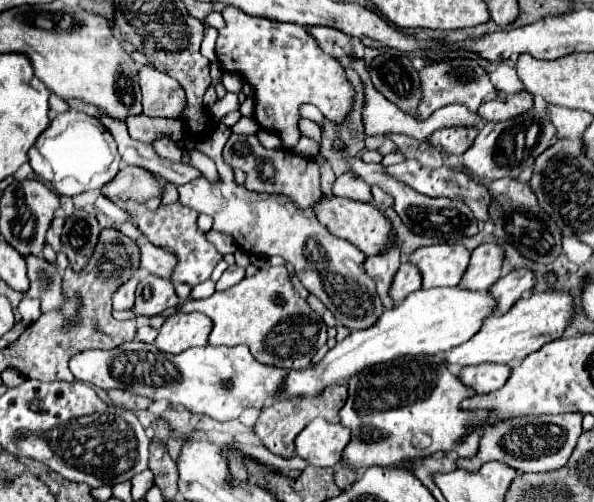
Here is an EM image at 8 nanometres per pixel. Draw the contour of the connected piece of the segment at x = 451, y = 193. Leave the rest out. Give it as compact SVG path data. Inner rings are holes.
M407 159L403 163L389 166L386 169L386 173L402 183L406 183L408 187L412 187L414 191L422 193L422 195L428 195L428 197L450 197L450 199L464 199L464 203L472 209L472 213L476 215L478 221L490 221L490 213L488 213L488 207L492 203L492 197L486 189L486 185L480 185L478 181L470 179L466 173L462 171L454 171L454 169L448 169L448 167L440 167L440 169L428 169L421 165L415 159Z

